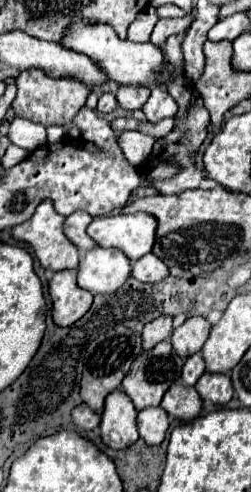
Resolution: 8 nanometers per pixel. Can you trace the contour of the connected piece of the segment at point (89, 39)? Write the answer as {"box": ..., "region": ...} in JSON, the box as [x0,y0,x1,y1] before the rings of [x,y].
{"box":[60,23,166,85],"region":[[[78,23],[76,27],[72,27],[72,31],[60,39],[62,45],[84,53],[88,57],[92,57],[100,69],[106,73],[106,77],[110,81],[122,83],[122,85],[154,85],[152,79],[156,79],[156,69],[160,71],[160,67],[164,67],[166,57],[164,51],[154,45],[154,43],[134,43],[128,39],[120,39],[116,35],[116,31],[112,31],[112,27],[108,25],[90,25],[90,23]]]}

